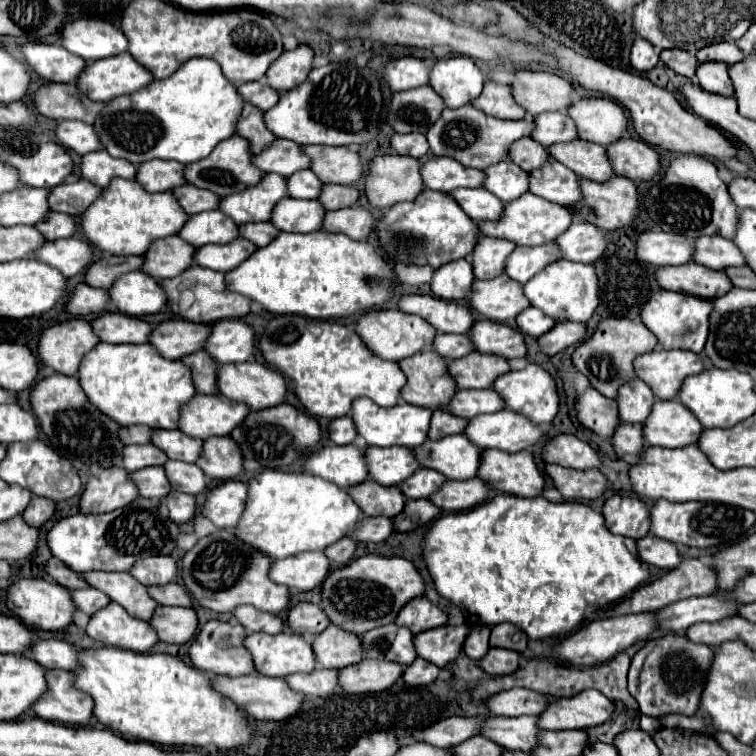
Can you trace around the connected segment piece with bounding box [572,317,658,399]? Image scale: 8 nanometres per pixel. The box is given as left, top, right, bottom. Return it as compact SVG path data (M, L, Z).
M610 317L604 319L598 329L594 331L592 337L588 337L572 355L572 363L576 365L576 369L580 373L584 373L592 387L596 391L600 391L604 397L616 399L616 393L620 389L620 385L636 379L632 361L644 353L650 353L658 347L656 335L652 335L646 325L642 321L632 321L632 319L618 319L618 317Z

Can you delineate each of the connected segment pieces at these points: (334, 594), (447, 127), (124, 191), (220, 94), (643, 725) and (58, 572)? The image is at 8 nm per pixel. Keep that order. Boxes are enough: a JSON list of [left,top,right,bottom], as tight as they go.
[[322,555,424,635],[428,105,534,169],[82,177,190,255],[94,57,244,165],[639,714,660,737],[46,557,90,591]]

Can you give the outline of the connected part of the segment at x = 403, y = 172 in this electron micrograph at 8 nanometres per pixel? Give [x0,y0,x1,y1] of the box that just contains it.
[366,155,424,209]

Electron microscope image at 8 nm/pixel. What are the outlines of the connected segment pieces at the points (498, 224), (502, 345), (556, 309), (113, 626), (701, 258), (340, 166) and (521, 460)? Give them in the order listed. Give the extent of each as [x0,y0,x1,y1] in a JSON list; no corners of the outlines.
[[480,193,572,247],[472,321,526,359],[524,261,600,323],[86,603,160,653],[694,235,744,271],[304,145,366,185],[478,449,546,499]]

